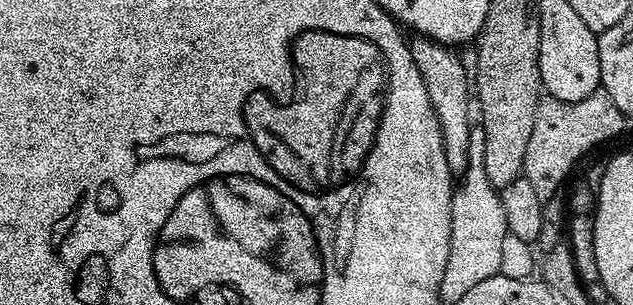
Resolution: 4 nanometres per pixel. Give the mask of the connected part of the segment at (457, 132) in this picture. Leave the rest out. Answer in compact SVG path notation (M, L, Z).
M419 34L411 37L408 49L414 58L414 66L418 66L418 74L422 74L422 82L426 82L426 94L430 94L430 106L434 106L434 114L438 118L438 126L442 130L442 146L446 150L446 162L453 174L463 174L466 170L466 150L470 146L470 130L474 120L468 117L468 96L470 100L470 72L464 69L460 61L459 51L443 44L437 44L426 36Z

